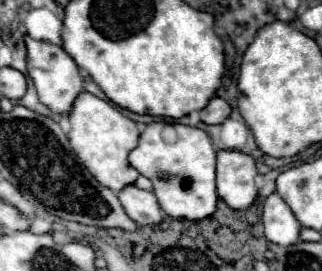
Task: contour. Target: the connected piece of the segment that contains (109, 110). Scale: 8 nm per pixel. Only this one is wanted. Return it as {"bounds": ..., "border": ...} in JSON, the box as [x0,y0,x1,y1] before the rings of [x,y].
{"bounds":[68,91,140,193],"border":[[[82,91],[76,97],[76,103],[72,105],[68,119],[70,119],[70,131],[68,131],[70,147],[88,167],[88,171],[92,171],[96,181],[100,181],[104,187],[116,193],[124,189],[128,183],[136,181],[138,171],[128,163],[128,153],[138,145],[140,137],[140,129],[136,127],[134,121],[124,117],[110,101],[98,99],[96,95],[86,91]]]}

